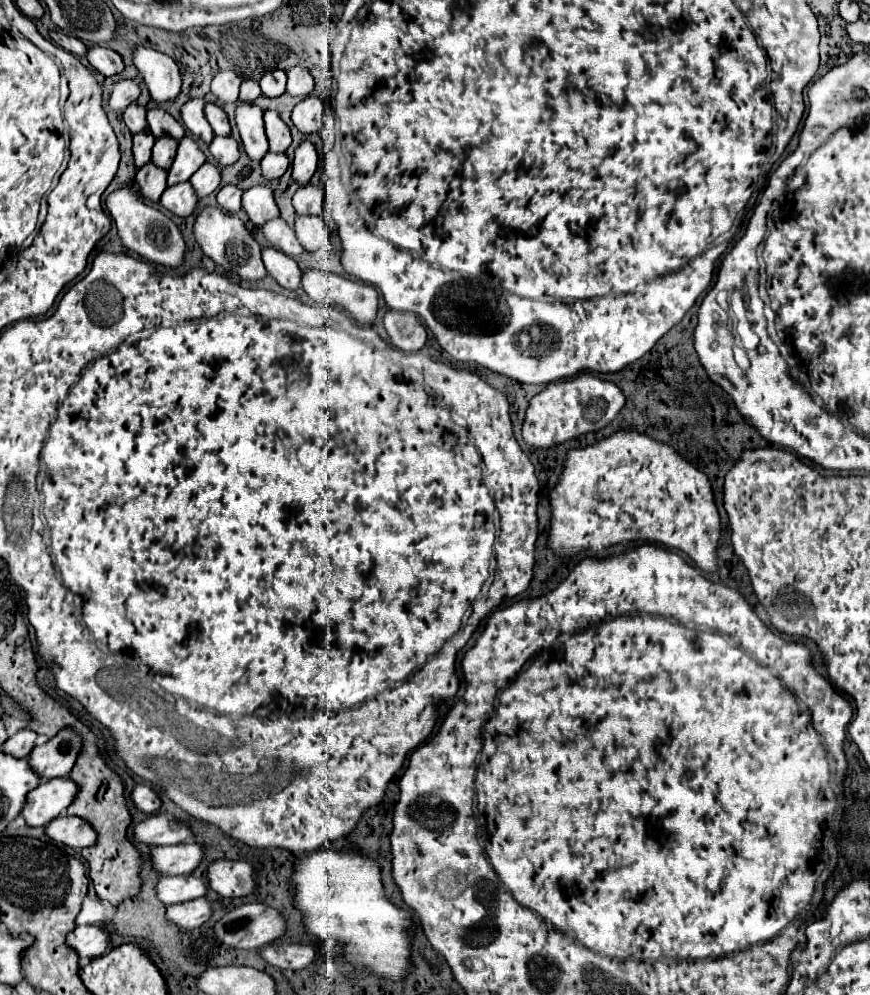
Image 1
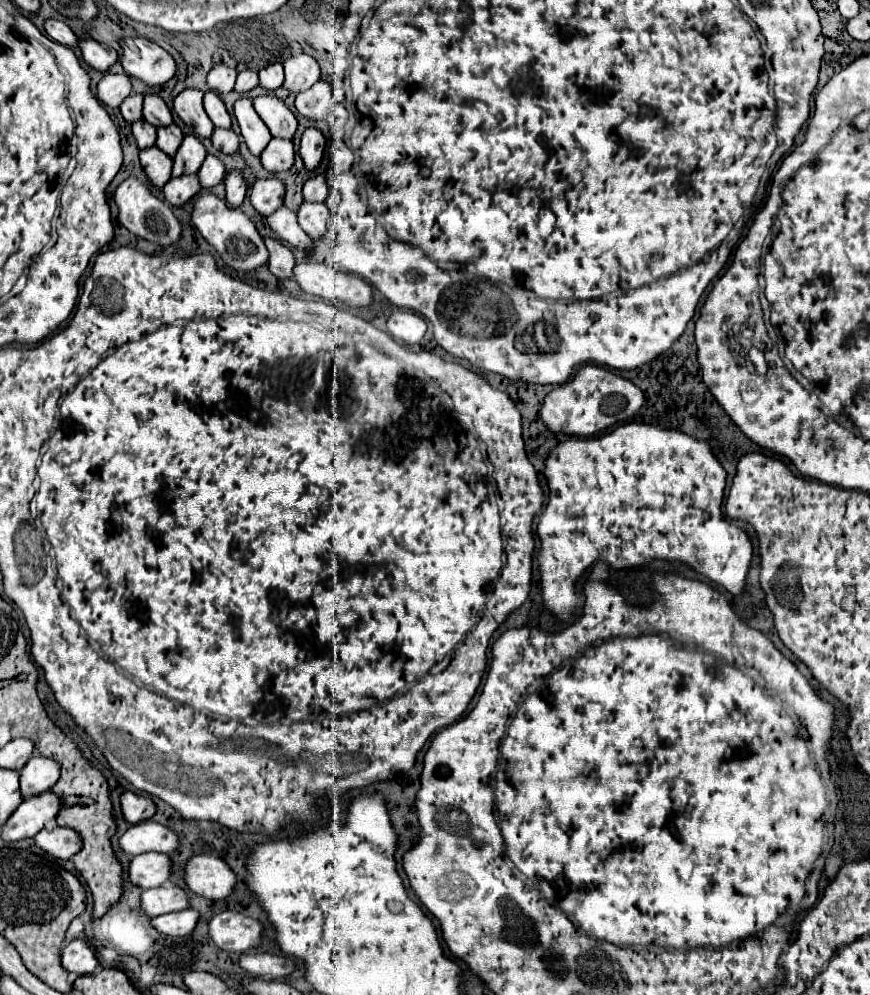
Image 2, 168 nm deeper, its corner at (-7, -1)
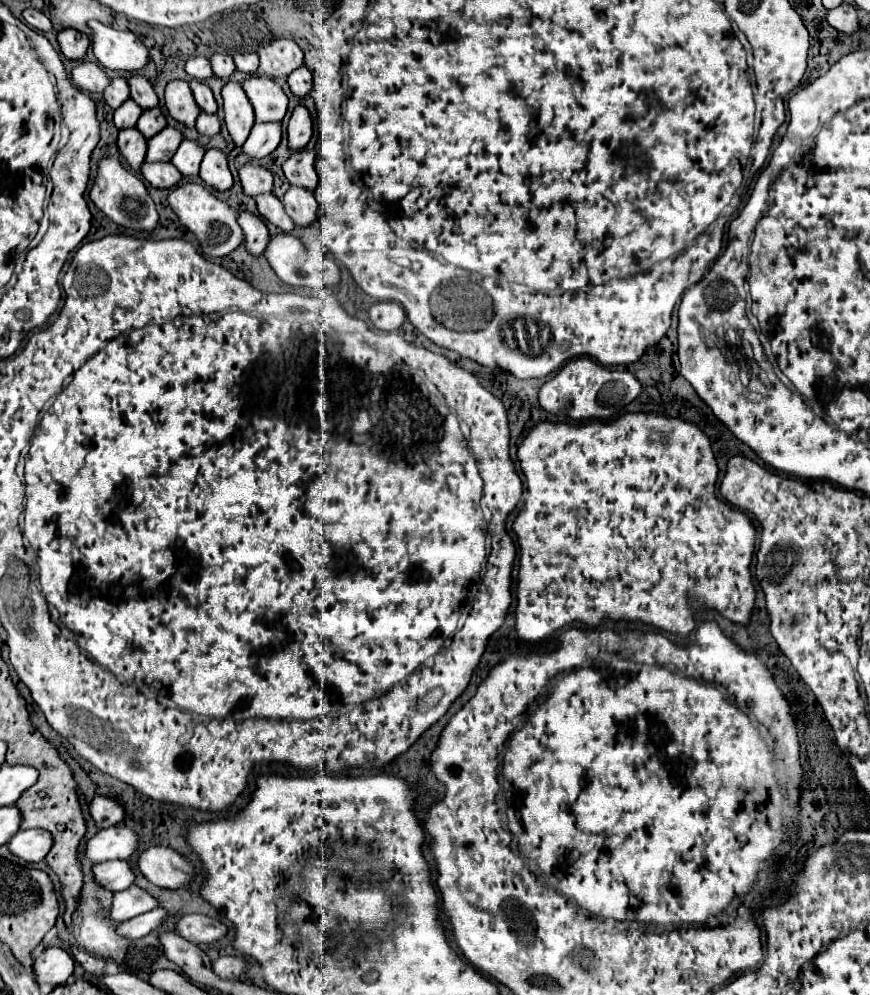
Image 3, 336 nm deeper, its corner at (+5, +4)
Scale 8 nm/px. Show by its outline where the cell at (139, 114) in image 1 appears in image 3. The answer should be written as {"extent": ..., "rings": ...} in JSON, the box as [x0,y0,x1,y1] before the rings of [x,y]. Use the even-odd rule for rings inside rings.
{"extent":[103,77,129,109],"rings":[[[121,77],[111,79],[109,87],[103,91],[103,97],[105,97],[105,103],[107,103],[111,109],[117,109],[125,99],[129,99],[127,81],[121,79]]]}

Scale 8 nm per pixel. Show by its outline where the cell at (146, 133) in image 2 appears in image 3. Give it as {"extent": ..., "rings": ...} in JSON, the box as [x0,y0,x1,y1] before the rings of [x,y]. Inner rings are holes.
{"extent":[113,99,141,129],"rings":[[[127,99],[121,107],[117,107],[113,111],[113,123],[117,129],[127,129],[127,127],[135,127],[137,117],[141,115],[141,107],[137,107],[137,103],[133,103],[133,99]]]}

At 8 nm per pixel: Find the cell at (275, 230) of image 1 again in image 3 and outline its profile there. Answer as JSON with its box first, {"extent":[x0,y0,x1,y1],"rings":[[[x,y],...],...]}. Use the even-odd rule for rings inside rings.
{"extent":[255,193,295,233],"rings":[[[265,193],[265,195],[259,195],[255,197],[257,201],[257,211],[261,217],[265,217],[267,221],[271,221],[273,225],[277,225],[281,231],[285,233],[291,233],[295,223],[291,221],[291,217],[285,213],[283,209],[283,203],[273,195],[273,193]]]}

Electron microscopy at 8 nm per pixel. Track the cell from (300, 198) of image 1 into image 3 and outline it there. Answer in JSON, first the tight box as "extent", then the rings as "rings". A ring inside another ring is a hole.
{"extent":[283,151,317,189],"rings":[[[293,151],[291,157],[283,163],[283,173],[291,185],[315,189],[317,173],[315,173],[315,151]]]}

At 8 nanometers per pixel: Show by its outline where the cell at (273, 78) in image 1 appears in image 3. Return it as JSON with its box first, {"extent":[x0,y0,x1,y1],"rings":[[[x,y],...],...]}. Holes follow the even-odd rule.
{"extent":[233,53,259,73],"rings":[[[235,53],[233,61],[235,61],[237,69],[243,71],[243,73],[255,73],[257,67],[259,67],[257,53]]]}

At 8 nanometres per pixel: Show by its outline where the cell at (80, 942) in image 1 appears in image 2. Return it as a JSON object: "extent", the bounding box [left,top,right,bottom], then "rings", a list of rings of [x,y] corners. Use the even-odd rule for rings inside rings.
{"extent":[61,940,99,976],"rings":[[[71,940],[63,952],[61,952],[61,964],[67,972],[75,974],[75,976],[83,976],[83,974],[93,974],[95,968],[99,966],[99,960],[93,952],[93,948],[89,946],[87,940]]]}

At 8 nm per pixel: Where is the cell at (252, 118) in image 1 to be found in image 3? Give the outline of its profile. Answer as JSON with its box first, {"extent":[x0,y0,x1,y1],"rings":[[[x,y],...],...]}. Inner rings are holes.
{"extent":[223,81,255,147],"rings":[[[229,81],[223,89],[223,111],[225,111],[225,127],[237,147],[241,147],[255,123],[253,107],[243,93],[243,87],[235,81]]]}

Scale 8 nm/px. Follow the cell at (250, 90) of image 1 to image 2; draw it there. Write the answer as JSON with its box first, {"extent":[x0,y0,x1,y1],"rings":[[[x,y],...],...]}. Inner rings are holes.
{"extent":[235,70,259,94],"rings":[[[243,70],[243,72],[239,72],[239,76],[237,76],[235,90],[237,90],[239,94],[245,94],[245,92],[253,90],[257,84],[259,84],[257,72],[255,72],[255,70]]]}

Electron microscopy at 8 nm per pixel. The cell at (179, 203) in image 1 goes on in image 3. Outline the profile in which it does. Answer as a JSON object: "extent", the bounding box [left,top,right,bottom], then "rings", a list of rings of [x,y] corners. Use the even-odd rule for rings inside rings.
{"extent":[141,163,181,189],"rings":[[[143,163],[141,175],[157,189],[171,189],[181,179],[181,173],[171,163]]]}

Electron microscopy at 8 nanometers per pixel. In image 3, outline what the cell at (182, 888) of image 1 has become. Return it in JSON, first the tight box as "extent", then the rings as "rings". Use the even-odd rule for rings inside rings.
{"extent":[107,885,157,923],"rings":[[[133,885],[133,887],[127,887],[125,891],[119,891],[113,895],[113,903],[111,903],[107,917],[115,923],[121,923],[135,915],[147,913],[155,907],[157,907],[157,901],[147,891]]]}

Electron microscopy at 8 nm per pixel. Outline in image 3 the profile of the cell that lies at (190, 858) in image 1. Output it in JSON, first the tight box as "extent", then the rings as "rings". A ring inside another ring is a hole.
{"extent":[91,861,135,893],"rings":[[[127,861],[97,863],[97,865],[93,865],[91,871],[93,871],[93,877],[95,877],[97,885],[101,885],[101,887],[113,891],[113,893],[131,887],[133,879],[135,879]]]}

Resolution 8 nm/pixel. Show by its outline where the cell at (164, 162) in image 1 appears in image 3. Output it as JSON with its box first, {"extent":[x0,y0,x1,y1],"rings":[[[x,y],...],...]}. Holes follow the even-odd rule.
{"extent":[135,107,167,137],"rings":[[[151,107],[149,111],[143,111],[143,113],[141,113],[141,117],[137,119],[135,129],[139,129],[145,137],[153,137],[153,135],[157,135],[165,125],[167,125],[167,121],[165,121],[165,117],[161,115],[159,107]]]}

